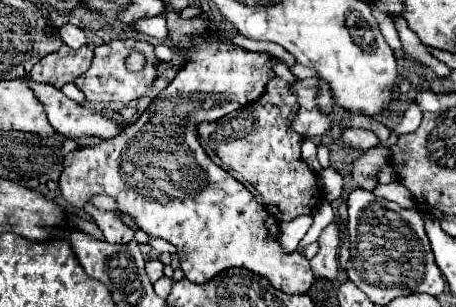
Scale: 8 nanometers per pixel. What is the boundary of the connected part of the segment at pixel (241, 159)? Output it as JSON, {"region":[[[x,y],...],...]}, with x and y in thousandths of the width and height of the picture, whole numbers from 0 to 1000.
{"region":[[[599,254],[559,339],[546,339],[476,397],[432,404],[436,443],[485,515],[493,547],[529,567],[546,599],[564,612],[577,658],[599,658],[621,691],[621,723],[634,723],[660,697],[682,697],[704,651],[704,619],[691,560],[660,521],[660,436],[638,423],[638,391],[656,358],[651,313],[638,300],[638,274],[616,254]]]}

